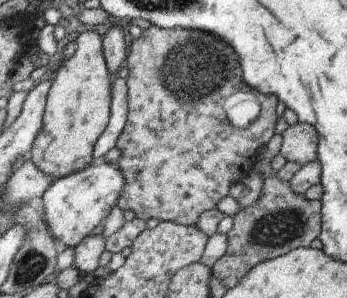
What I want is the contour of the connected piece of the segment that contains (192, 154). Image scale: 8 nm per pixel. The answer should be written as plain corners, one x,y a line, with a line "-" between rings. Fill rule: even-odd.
151,25
142,31
139,38
133,39
124,61
128,67
125,77
128,116
117,140
116,147
123,155
116,166
121,170
125,183
117,206
123,211
133,210
135,216
143,221
156,218
179,225
196,225
202,212
217,208
220,200
228,196
229,186
242,182
253,170
258,159
256,152
275,134
278,100
274,96
248,90
248,84
240,74
236,52
232,52
230,44
222,44
208,32
-
238,90
248,90
260,98
260,114
248,128
232,126
222,108
226,98

